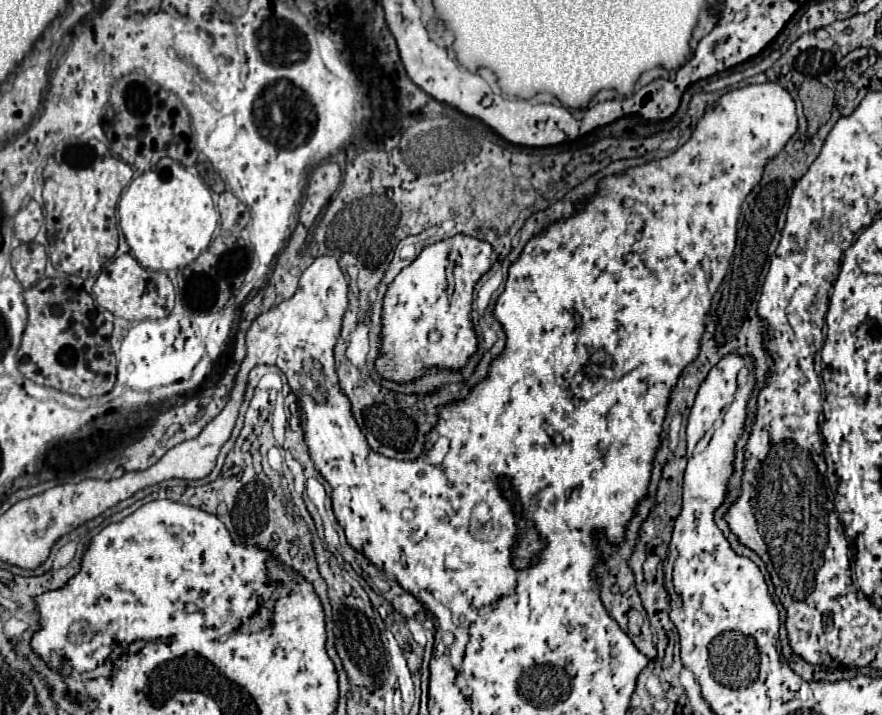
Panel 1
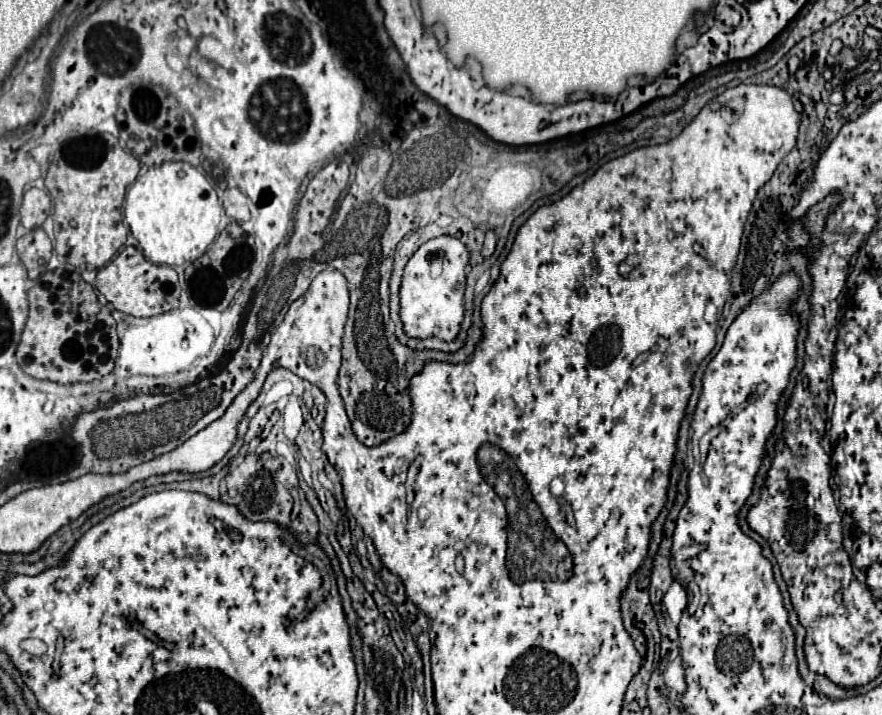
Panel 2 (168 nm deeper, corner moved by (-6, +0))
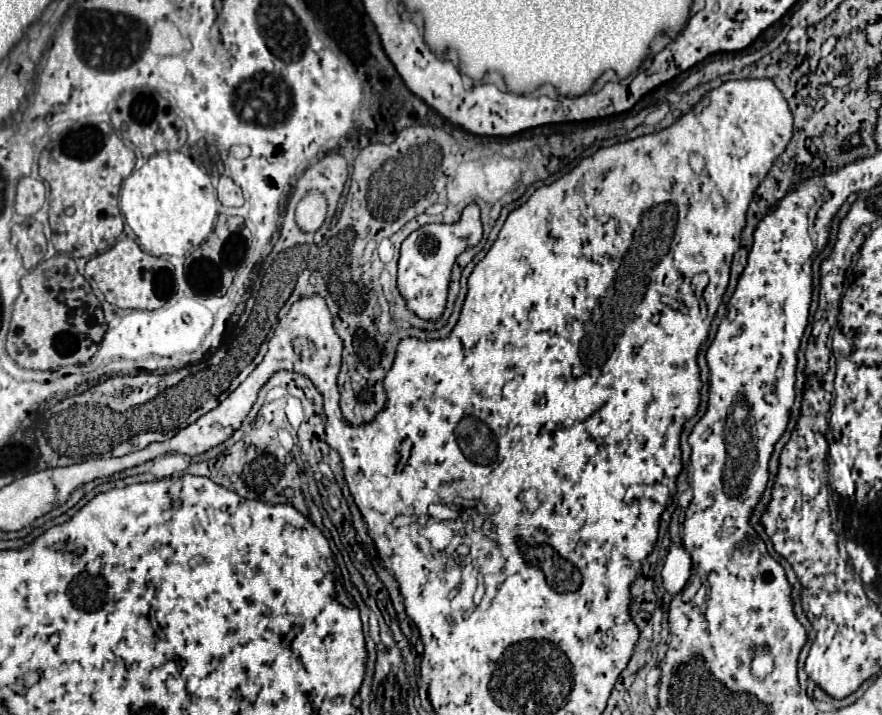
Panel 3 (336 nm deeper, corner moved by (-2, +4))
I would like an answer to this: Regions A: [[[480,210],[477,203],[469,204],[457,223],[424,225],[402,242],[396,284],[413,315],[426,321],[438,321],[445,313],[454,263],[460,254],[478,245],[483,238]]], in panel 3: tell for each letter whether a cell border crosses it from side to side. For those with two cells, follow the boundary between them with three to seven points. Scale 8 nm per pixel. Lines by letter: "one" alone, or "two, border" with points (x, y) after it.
A: one

